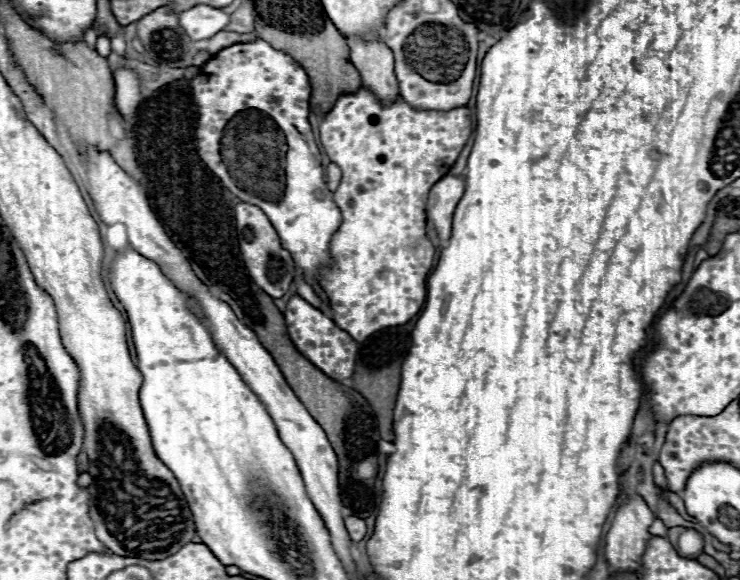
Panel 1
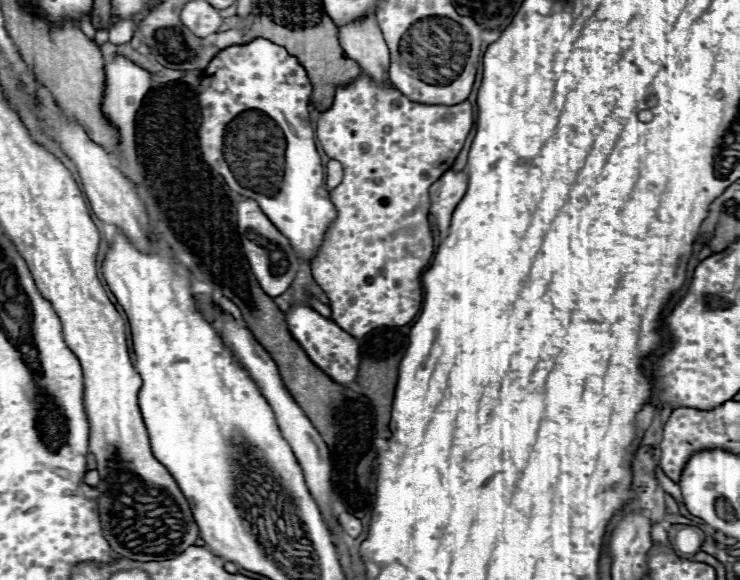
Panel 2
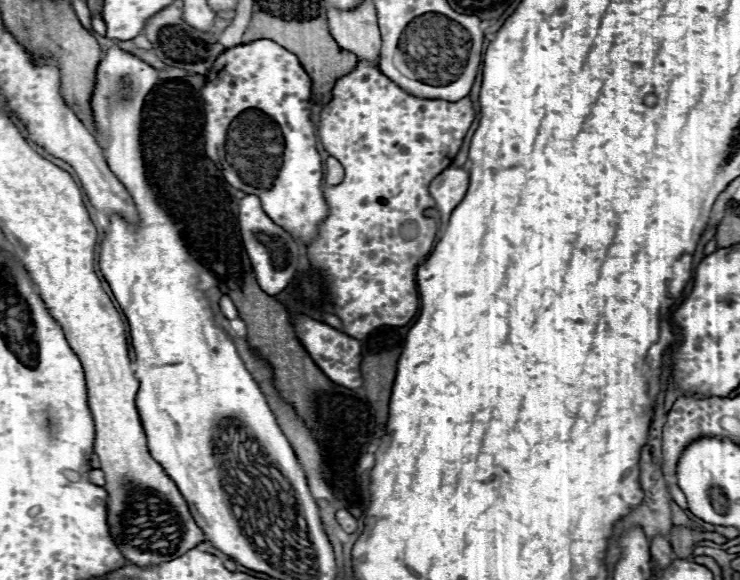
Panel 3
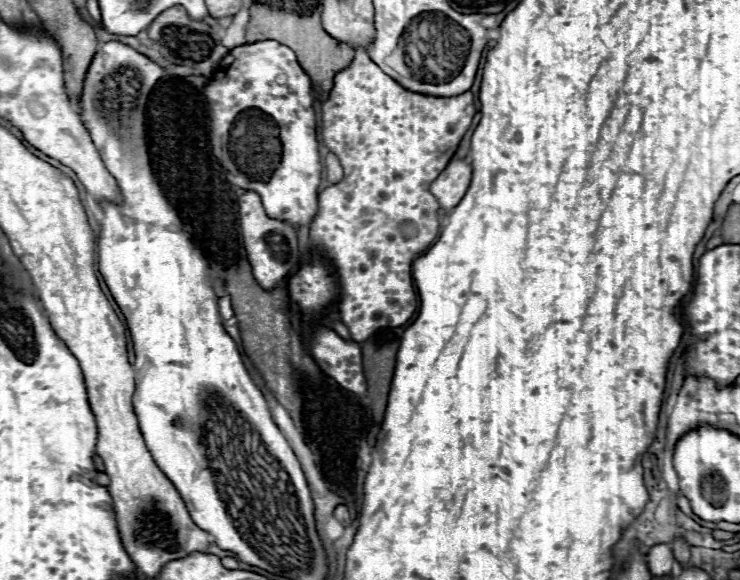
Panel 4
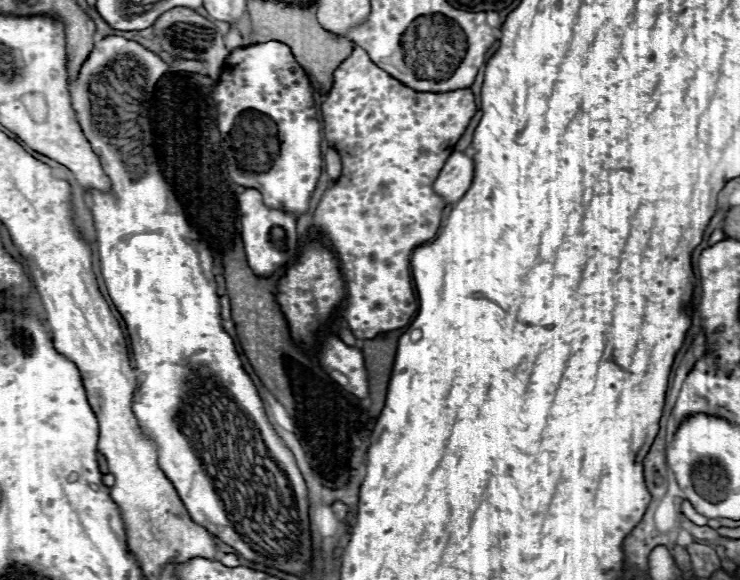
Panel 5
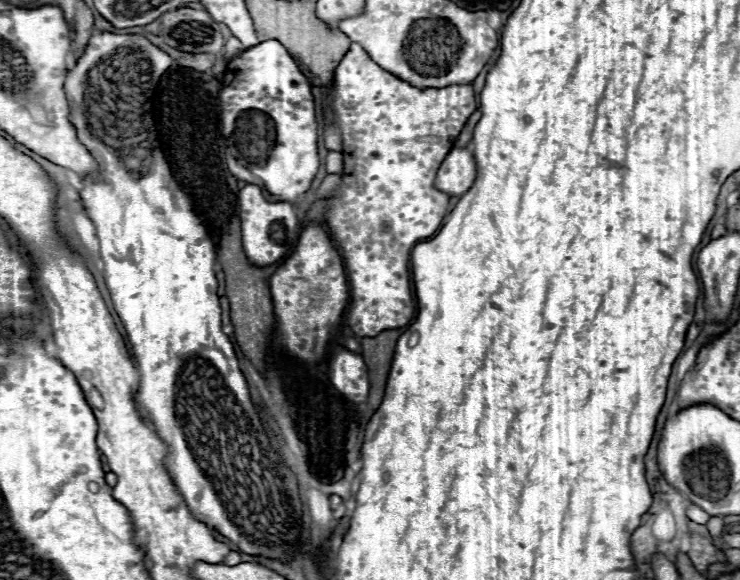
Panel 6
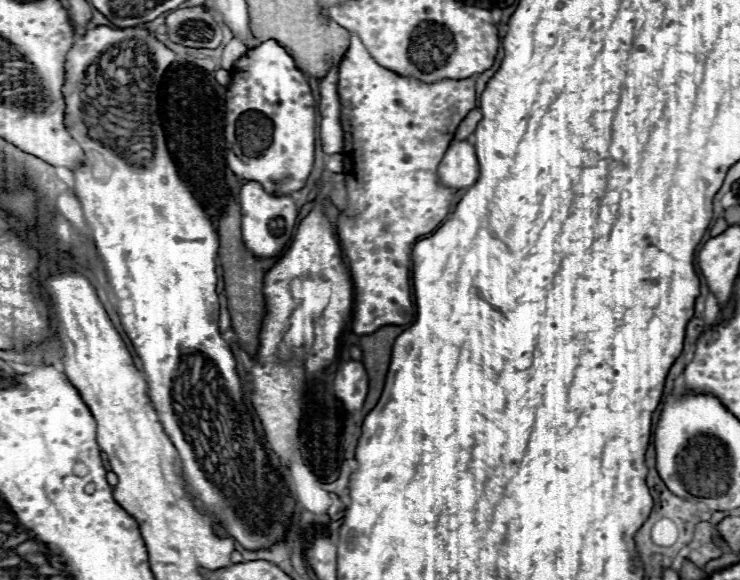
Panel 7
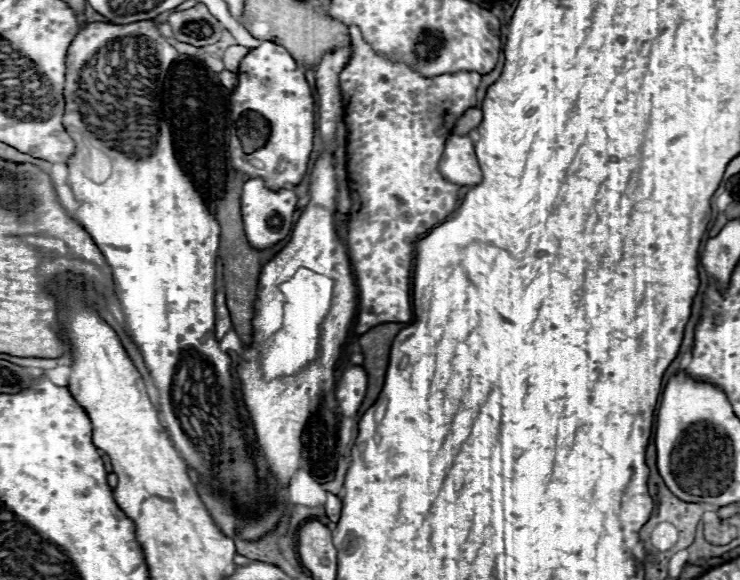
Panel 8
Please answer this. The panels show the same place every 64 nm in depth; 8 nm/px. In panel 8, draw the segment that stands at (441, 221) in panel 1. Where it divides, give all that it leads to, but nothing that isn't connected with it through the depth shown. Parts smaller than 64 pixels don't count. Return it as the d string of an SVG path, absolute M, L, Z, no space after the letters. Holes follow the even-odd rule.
M468 134L448 136L444 154L440 158L440 172L446 180L458 186L472 186L480 182L482 174L474 156L474 142L468 138Z

